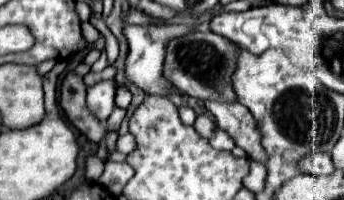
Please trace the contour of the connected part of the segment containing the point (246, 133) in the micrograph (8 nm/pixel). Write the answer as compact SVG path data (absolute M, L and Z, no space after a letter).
M205 102L205 108L215 116L219 128L229 132L235 138L235 144L241 146L249 158L265 164L267 154L263 154L259 126L255 126L255 118L251 112L239 102Z

